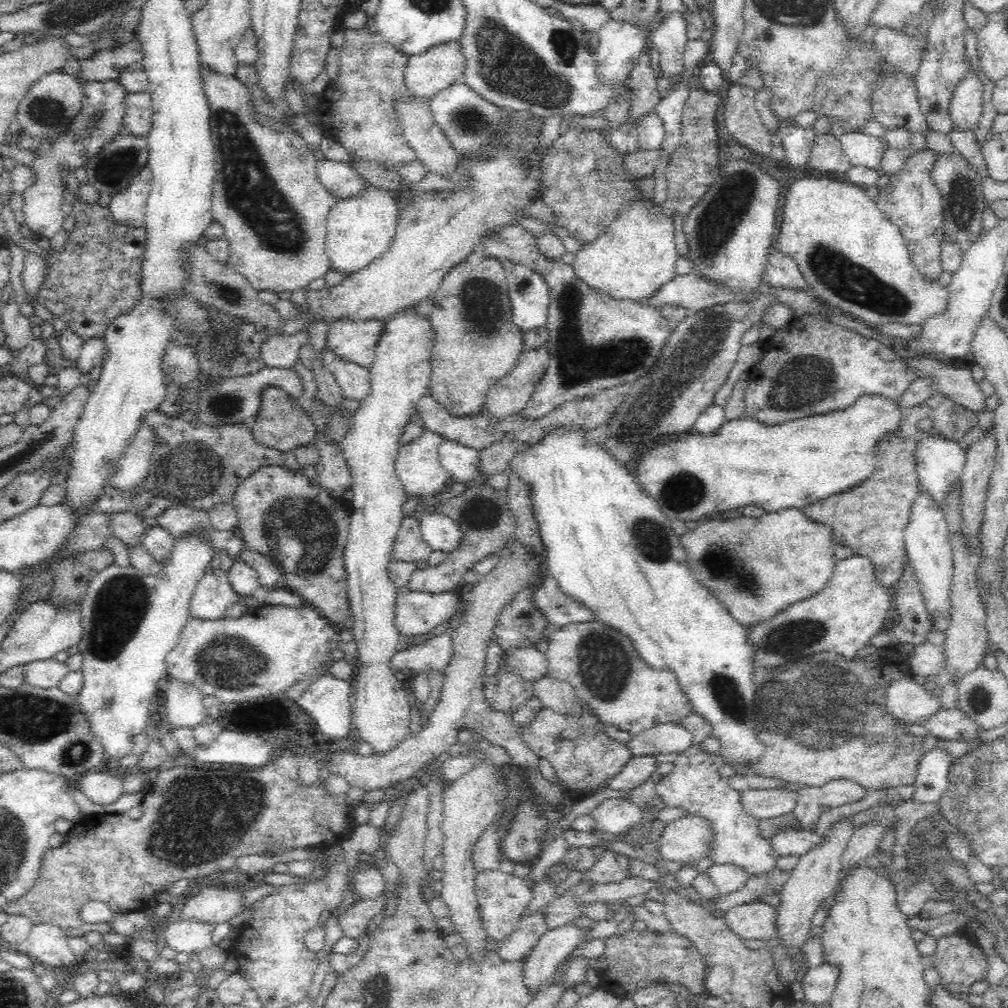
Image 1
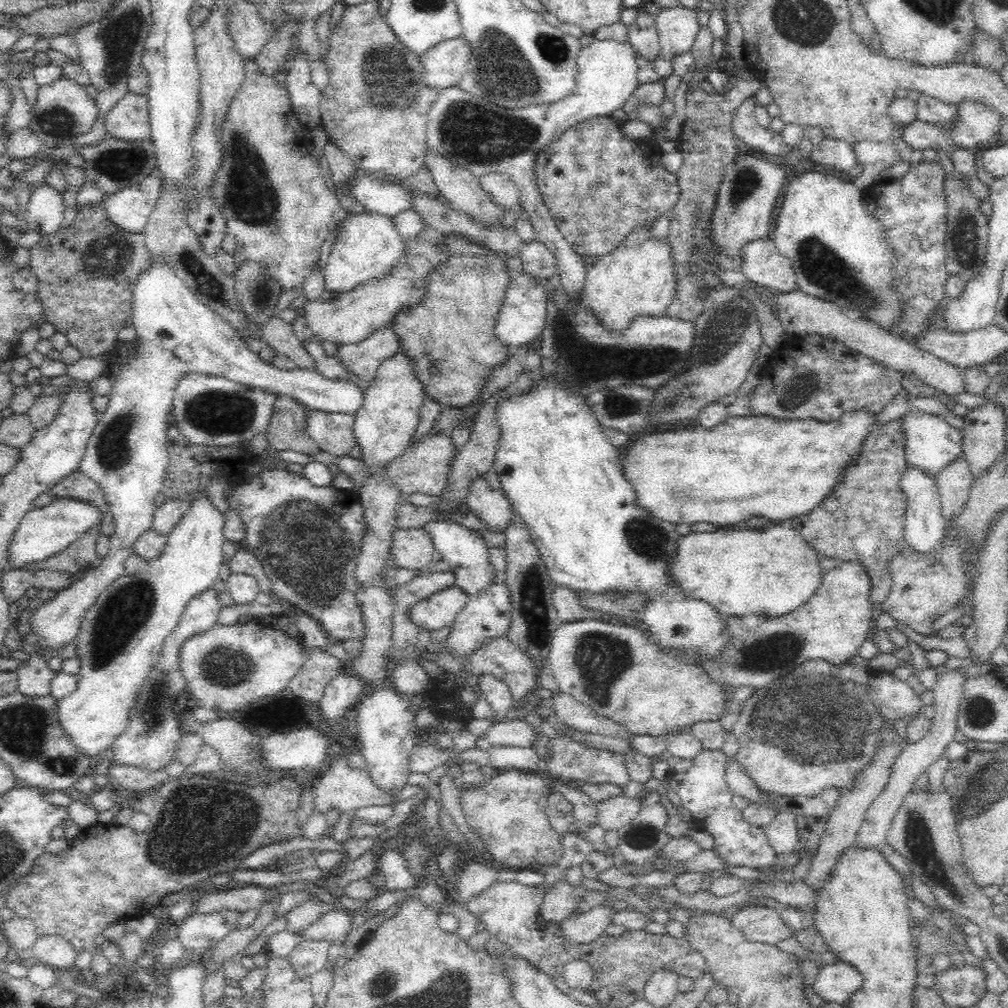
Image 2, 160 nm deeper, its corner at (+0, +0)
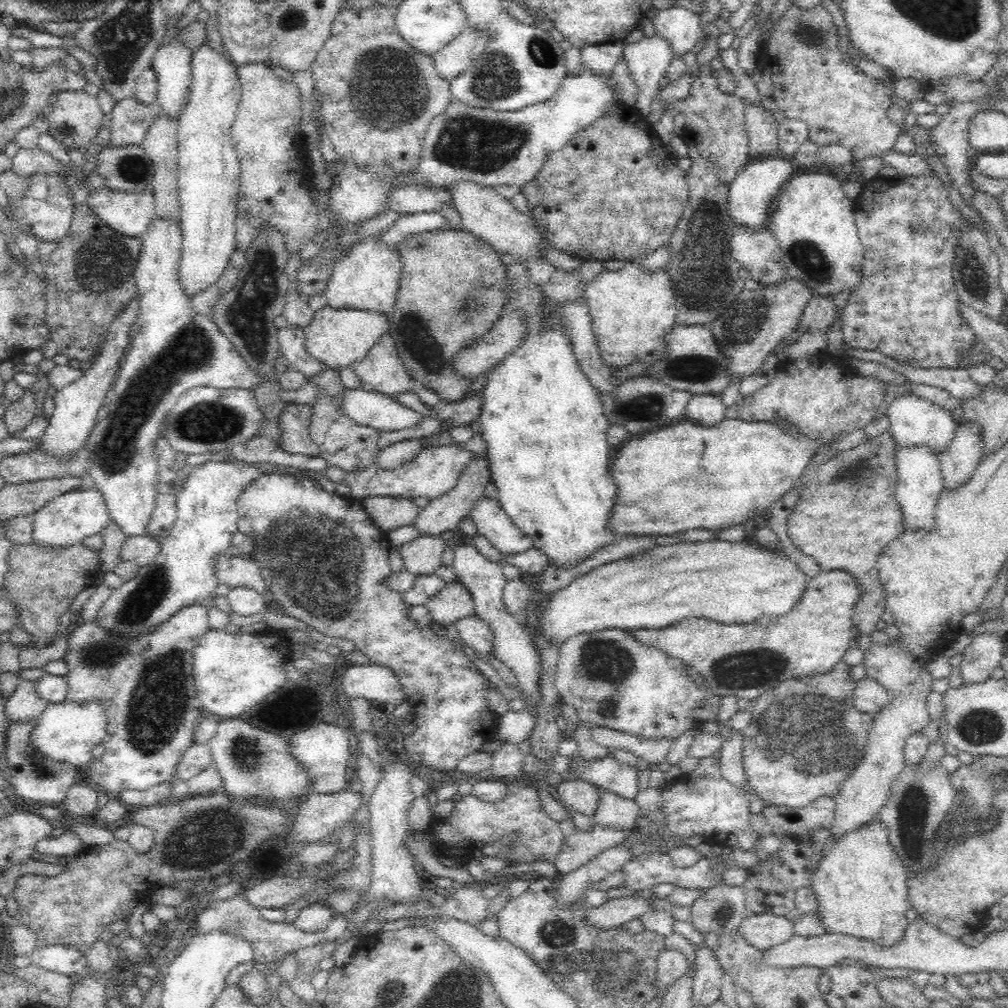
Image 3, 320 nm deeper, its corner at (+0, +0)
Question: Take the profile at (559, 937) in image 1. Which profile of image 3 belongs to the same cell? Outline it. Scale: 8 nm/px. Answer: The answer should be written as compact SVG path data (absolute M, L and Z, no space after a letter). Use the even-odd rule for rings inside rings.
M626 896L608 899L599 907L587 905L583 921L598 930L610 930L652 911L651 896Z

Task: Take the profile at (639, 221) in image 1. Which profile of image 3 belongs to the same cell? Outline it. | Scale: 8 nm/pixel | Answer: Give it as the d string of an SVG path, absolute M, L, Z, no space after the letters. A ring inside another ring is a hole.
M630 261L618 270L602 270L586 288L596 343L608 366L623 367L636 359L655 363L662 356L663 334L675 325L677 298L667 268L648 272L640 262Z

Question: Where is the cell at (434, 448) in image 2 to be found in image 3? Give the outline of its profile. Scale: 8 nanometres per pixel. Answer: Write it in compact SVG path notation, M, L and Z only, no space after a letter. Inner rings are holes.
M440 444L440 446L425 447L410 461L396 468L387 469L376 465L376 462L365 467L346 471L344 480L350 486L350 497L365 499L368 497L426 497L434 500L448 492L455 484L456 479L465 464L472 458L473 453L463 446L454 444Z

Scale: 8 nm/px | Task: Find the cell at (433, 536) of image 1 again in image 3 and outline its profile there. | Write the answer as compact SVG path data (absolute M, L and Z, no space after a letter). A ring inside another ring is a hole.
M451 542L451 547L454 550L454 560L452 560L451 569L456 575L456 581L462 584L472 595L475 615L488 623L494 635L496 658L516 675L522 691L526 693L526 699L530 703L529 711L533 716L537 701L539 656L537 656L536 649L531 643L531 636L527 633L527 630L518 622L515 615L508 614L503 607L503 602L501 601L502 589L507 581L502 575L503 566L500 565L497 559L490 560L484 557L473 542L460 545Z

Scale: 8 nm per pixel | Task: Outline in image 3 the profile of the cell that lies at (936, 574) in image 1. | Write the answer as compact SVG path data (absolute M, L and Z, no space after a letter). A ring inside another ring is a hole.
M901 448L897 452L897 479L895 497L904 516L905 531L930 533L936 524L935 511L943 490L939 457L928 448Z

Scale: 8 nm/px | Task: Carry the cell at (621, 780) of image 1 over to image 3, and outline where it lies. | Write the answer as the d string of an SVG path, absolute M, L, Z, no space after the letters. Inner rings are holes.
M584 780L562 781L553 789L558 800L560 800L569 812L582 812L593 816L601 800L601 792L596 786Z

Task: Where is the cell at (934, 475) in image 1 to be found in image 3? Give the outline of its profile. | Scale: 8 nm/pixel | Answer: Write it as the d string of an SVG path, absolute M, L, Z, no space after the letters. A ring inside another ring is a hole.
M900 395L888 404L888 408L885 411L890 419L889 431L900 449L912 447L928 448L931 453L939 456L946 452L951 440L954 440L957 422L949 412L932 402L912 395Z

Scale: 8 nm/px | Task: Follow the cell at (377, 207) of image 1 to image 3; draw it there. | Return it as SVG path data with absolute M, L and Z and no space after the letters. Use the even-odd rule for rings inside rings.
M380 236L366 237L355 242L342 258L336 260L324 290L333 308L378 309L391 315L396 304L401 280L402 262L397 245L386 243Z

